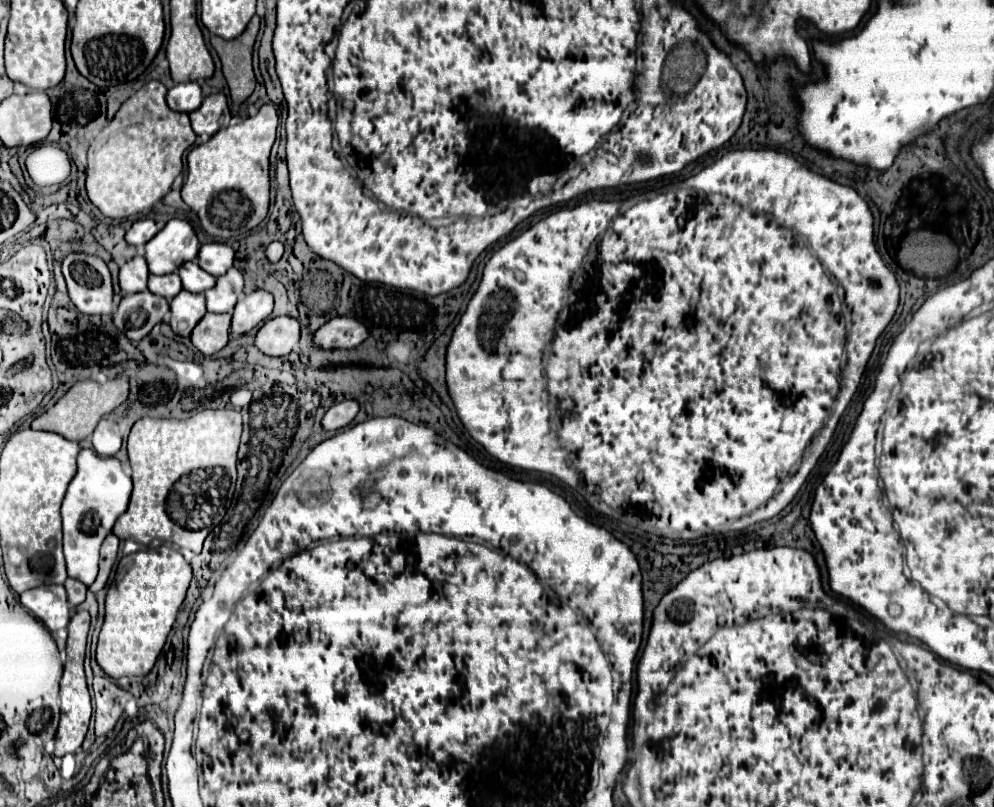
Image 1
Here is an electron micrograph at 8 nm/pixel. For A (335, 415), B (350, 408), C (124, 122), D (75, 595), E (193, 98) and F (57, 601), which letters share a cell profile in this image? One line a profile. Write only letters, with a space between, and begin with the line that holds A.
A B
C
D
E
F

